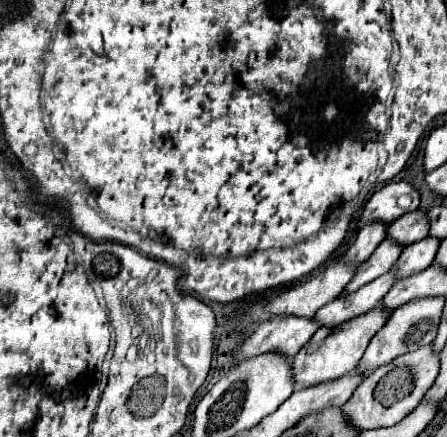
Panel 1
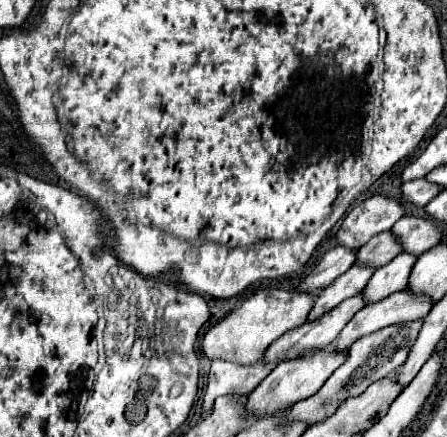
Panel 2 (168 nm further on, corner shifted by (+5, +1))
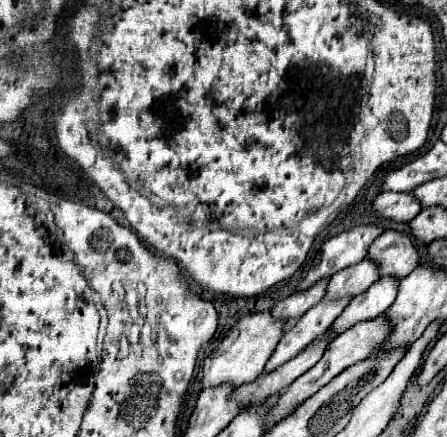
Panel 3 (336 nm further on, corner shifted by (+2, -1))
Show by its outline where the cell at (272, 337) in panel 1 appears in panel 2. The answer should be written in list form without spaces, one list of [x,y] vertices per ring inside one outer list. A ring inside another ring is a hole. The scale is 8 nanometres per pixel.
[[[214,360],[210,374],[208,374],[208,386],[202,402],[202,416],[212,414],[214,400],[218,396],[230,396],[230,398],[242,398],[248,396],[272,370],[276,364],[264,366],[264,362],[256,362],[254,366],[234,366],[230,362]]]

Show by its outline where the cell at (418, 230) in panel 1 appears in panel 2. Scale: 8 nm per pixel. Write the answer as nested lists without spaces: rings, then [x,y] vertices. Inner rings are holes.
[[[386,232],[386,234],[378,234],[378,238],[372,238],[366,246],[362,246],[356,252],[354,264],[380,268],[380,266],[388,264],[390,260],[394,260],[398,254],[400,254],[398,242],[394,242],[394,236],[390,232]]]

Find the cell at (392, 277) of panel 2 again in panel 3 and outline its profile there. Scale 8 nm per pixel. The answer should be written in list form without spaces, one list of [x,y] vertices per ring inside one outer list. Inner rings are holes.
[[[393,276],[379,278],[373,286],[369,286],[361,296],[355,296],[351,304],[341,312],[341,316],[333,322],[333,330],[337,334],[345,332],[357,322],[377,318],[389,310],[389,304],[393,304],[397,296],[397,284],[399,280],[393,280]]]

